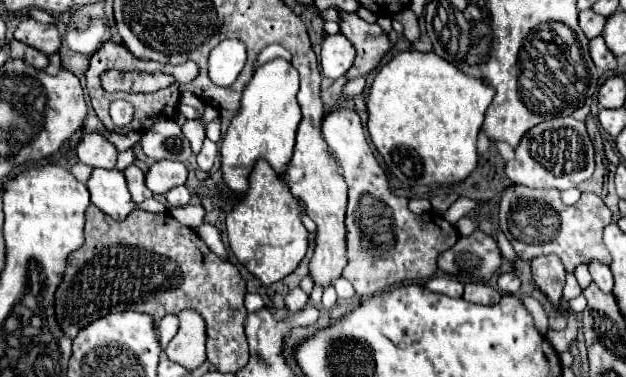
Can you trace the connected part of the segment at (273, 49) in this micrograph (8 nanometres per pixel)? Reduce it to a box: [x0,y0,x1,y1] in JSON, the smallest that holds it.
[254,44,292,68]

